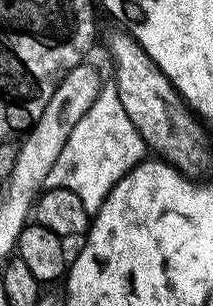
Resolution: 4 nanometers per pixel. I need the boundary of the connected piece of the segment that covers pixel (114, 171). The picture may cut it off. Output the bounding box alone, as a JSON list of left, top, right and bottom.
[44,83,148,215]

